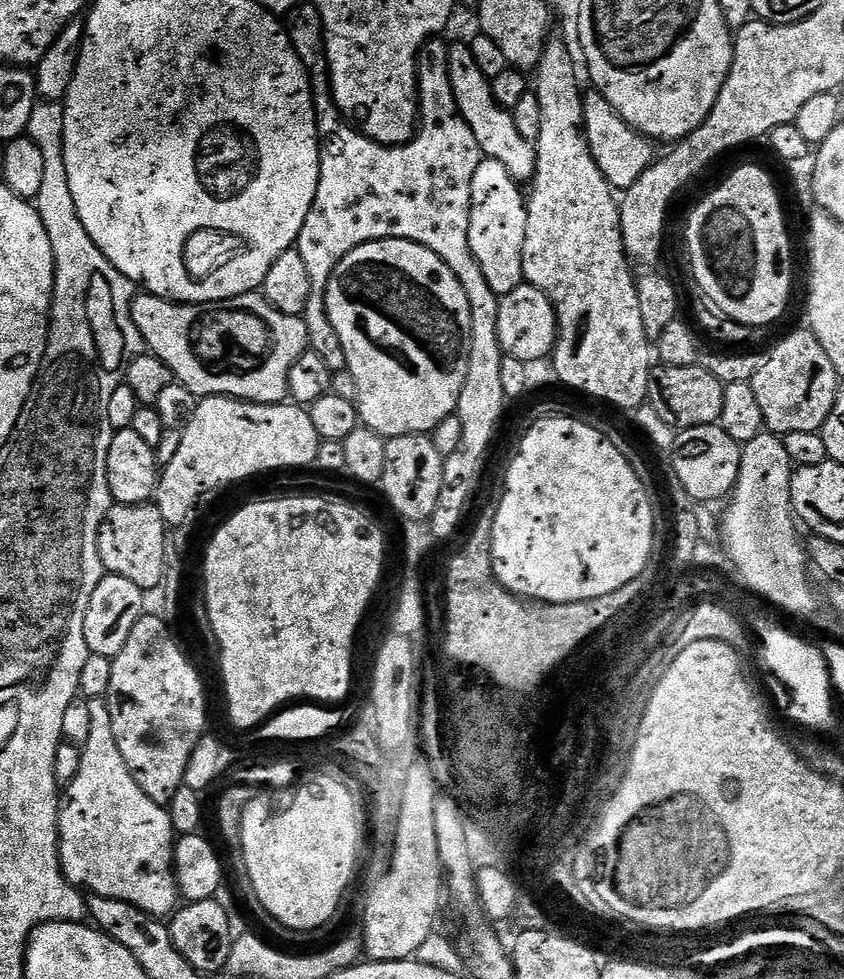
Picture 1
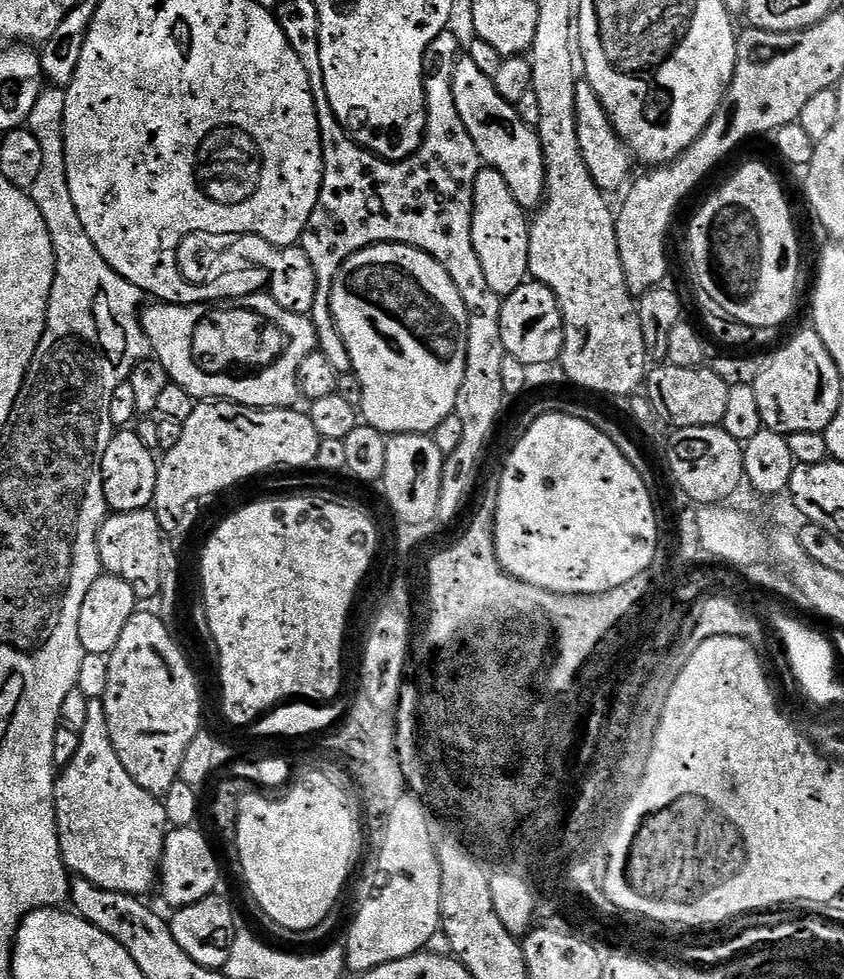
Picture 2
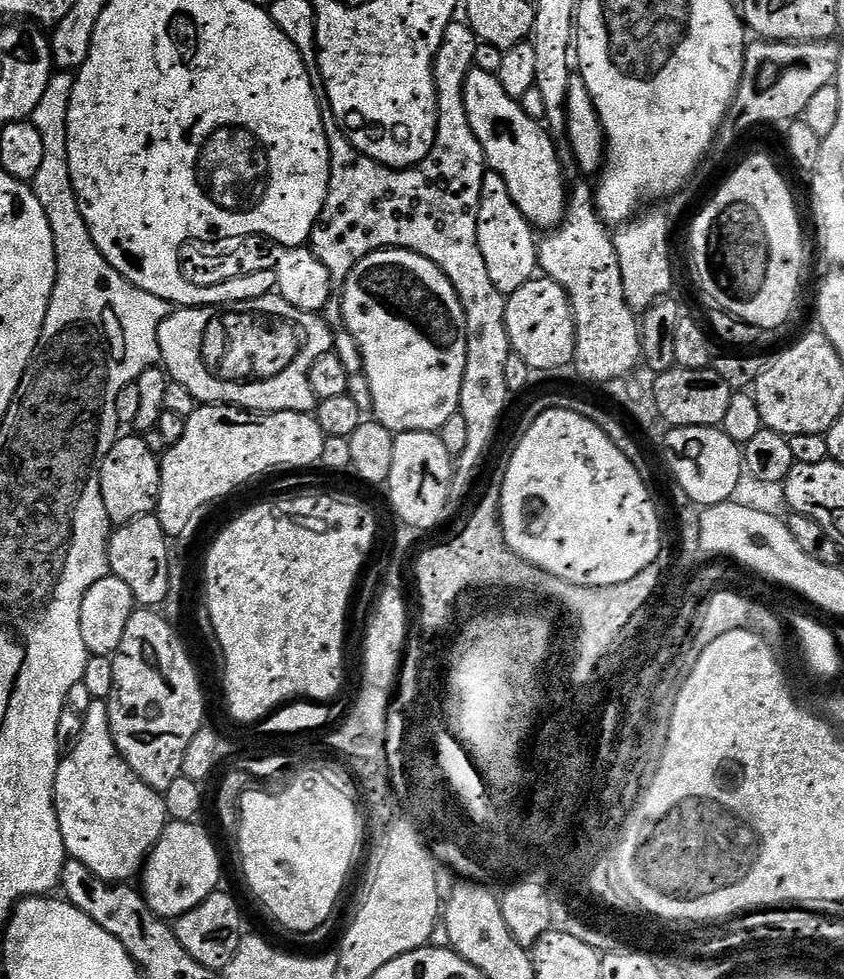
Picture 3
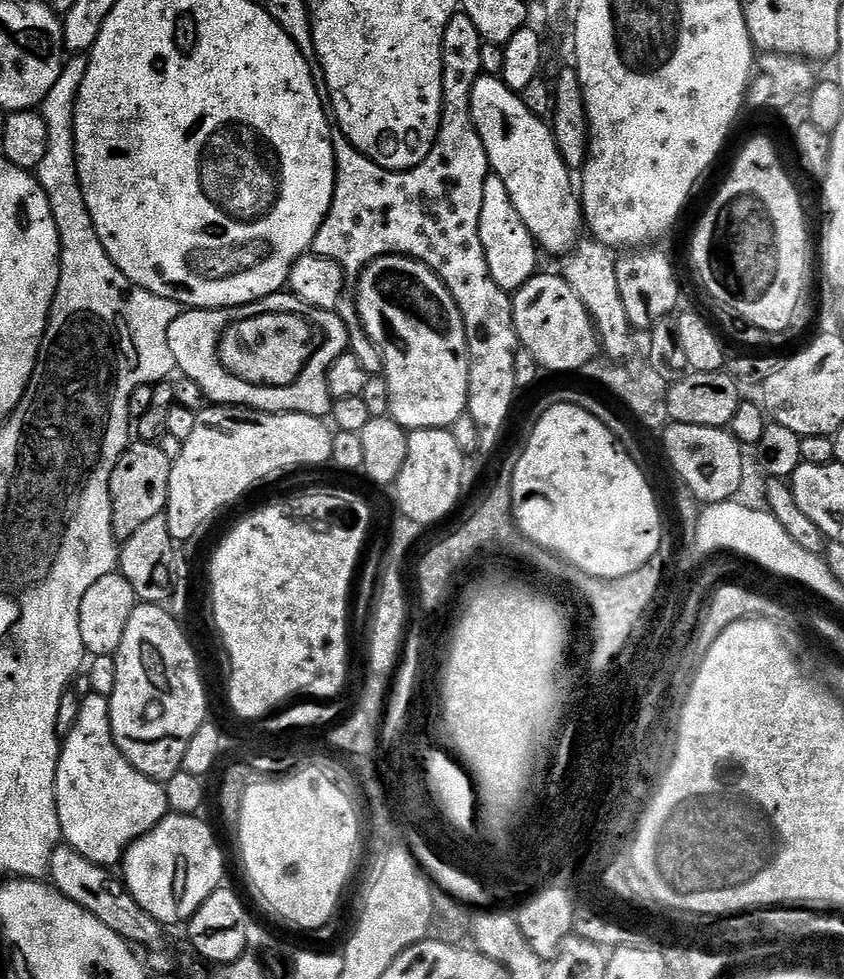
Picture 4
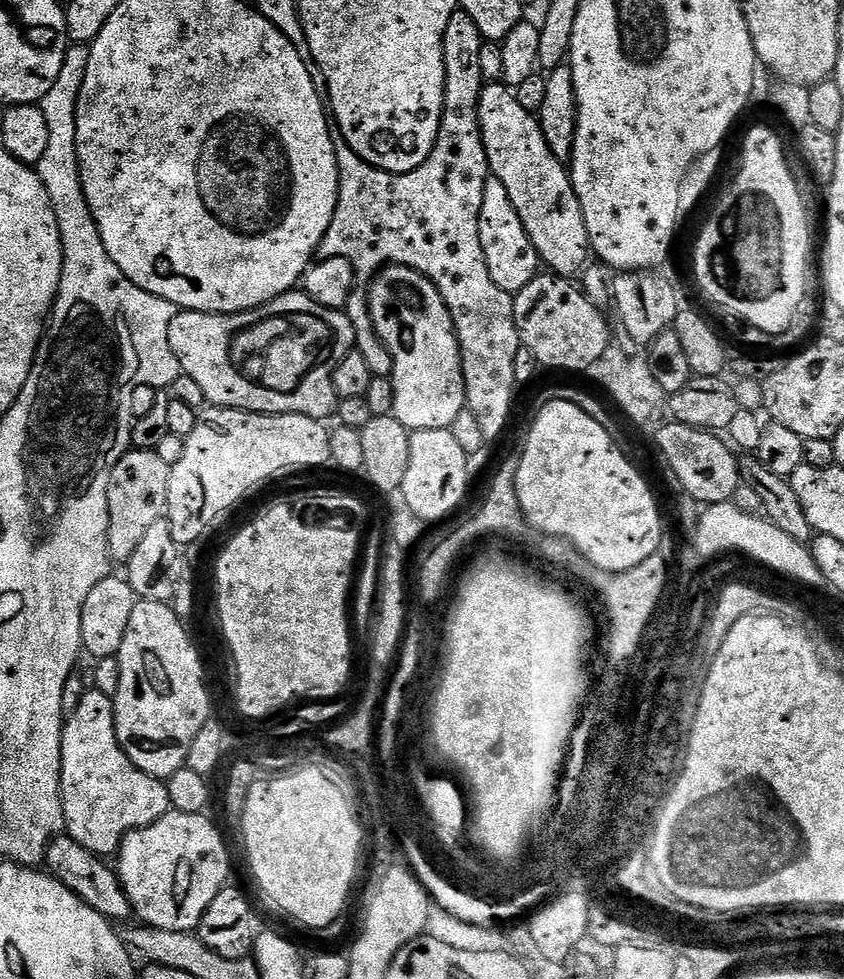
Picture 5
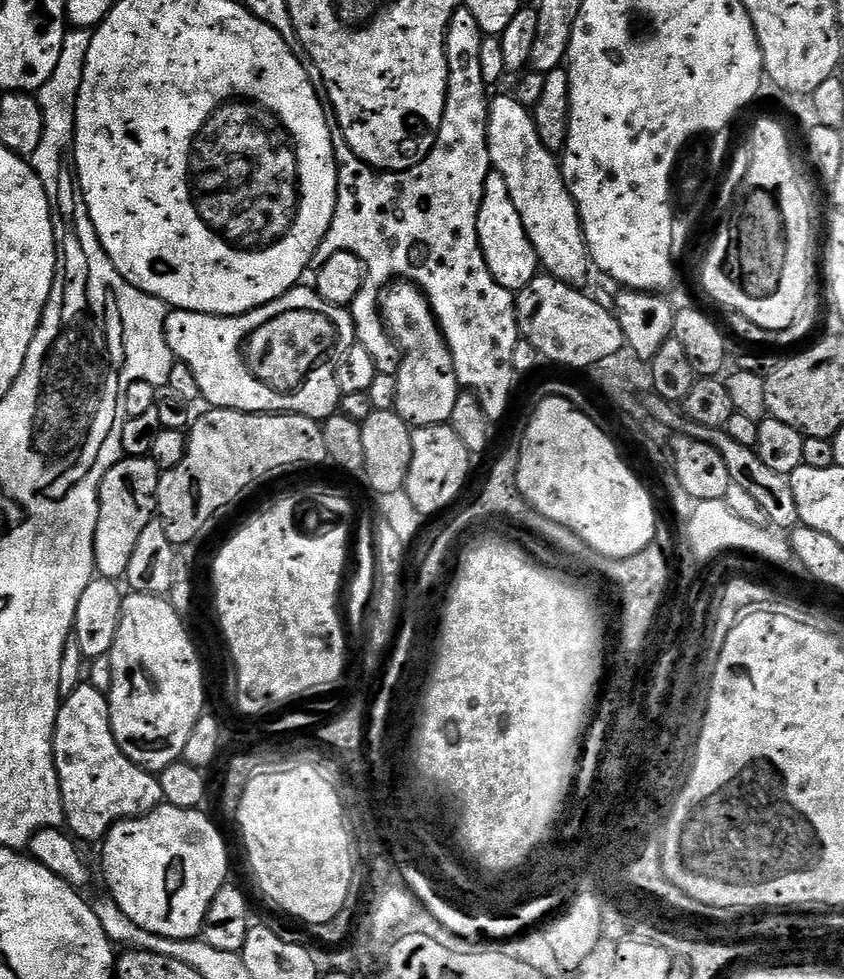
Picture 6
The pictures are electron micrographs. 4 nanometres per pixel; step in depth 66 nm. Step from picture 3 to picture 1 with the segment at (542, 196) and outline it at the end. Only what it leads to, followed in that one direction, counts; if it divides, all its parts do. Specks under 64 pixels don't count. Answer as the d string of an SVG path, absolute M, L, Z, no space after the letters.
M467 43L452 44L448 49L448 61L450 62L450 82L454 86L454 98L458 102L458 110L462 118L474 130L474 138L478 138L478 146L481 153L487 159L502 162L506 170L517 182L531 181L536 173L536 146L535 143L522 138L515 125L509 109L503 108L497 102L492 93L492 82L478 70L478 62L474 62L474 54Z

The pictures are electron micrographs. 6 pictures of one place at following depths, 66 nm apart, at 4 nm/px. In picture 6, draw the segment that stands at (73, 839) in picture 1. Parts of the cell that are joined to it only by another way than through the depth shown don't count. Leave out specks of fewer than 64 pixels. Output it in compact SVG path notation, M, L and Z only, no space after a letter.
M81 682L74 694L61 699L52 753L60 779L66 828L77 841L103 841L118 821L145 816L159 808L164 799L159 779L122 754L112 733L107 695L94 690L91 682Z

